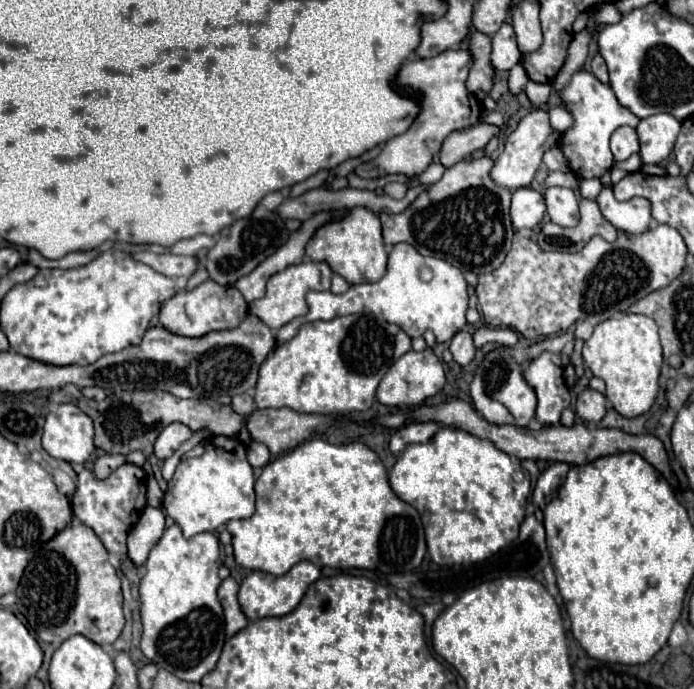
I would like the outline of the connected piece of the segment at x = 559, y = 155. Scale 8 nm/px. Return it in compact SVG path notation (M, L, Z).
M557 146L549 148L549 150L543 154L543 162L545 162L545 166L547 166L549 170L569 170L569 168L567 168L567 160L563 158L563 152L561 152Z

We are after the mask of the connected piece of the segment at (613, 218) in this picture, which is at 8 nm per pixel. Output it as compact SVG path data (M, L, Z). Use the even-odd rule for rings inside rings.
M603 188L599 192L599 198L595 198L595 202L599 204L603 218L611 222L617 230L623 230L627 234L641 234L649 228L651 204L645 198L633 198L627 202L619 202L615 200L609 188Z

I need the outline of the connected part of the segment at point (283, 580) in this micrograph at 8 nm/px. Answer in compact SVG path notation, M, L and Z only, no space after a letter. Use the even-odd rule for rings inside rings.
M299 562L295 564L285 576L273 576L265 572L253 572L241 582L239 588L239 604L243 614L253 622L265 616L285 616L295 610L295 606L301 602L307 588L321 576L319 568L313 562Z

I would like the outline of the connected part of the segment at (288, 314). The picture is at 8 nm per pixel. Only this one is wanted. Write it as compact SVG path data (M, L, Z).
M305 260L303 264L297 266L289 266L283 272L273 274L267 280L267 294L255 302L249 304L249 312L255 314L257 318L261 318L271 330L281 328L283 324L291 322L297 316L305 316L307 314L307 302L305 302L305 294L309 290L329 290L331 286L331 268L325 262L311 262Z

